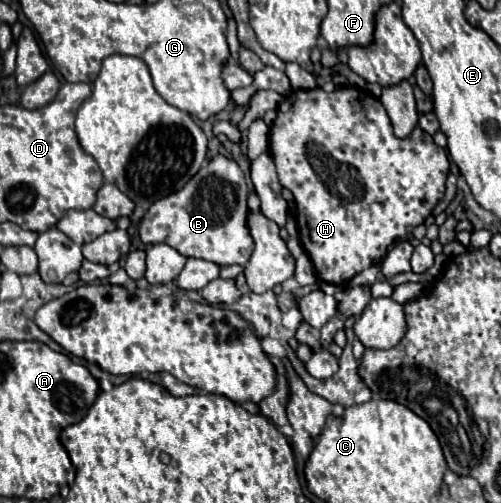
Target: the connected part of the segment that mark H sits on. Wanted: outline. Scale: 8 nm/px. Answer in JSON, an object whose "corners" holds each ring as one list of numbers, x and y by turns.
{"corners":[[314,88,314,90,294,90,290,92,278,106,278,116,270,128,270,144,268,150,274,158,276,164,276,172,278,172,278,180,284,188,288,188,294,198,296,198,296,224,298,224,298,234,300,234,300,244,306,250,306,254,310,256,314,270,318,274,320,280,328,282,328,284,336,284,336,286,344,286,352,280,352,276,356,276,358,272,362,272,364,268,368,268,372,262,380,260,386,256,386,248,396,240,396,238,404,238,412,232,414,226,422,224,428,214,432,212,432,208,438,204,438,200,444,196,444,182,448,176,448,168,450,168,450,160,444,148,436,146,432,136,426,134,424,130,416,128,408,138,400,140,394,136,392,132,392,122,382,106,382,102,378,98,374,98,370,92,366,90,358,90,358,88,336,88,332,92,324,92,322,88]]}

